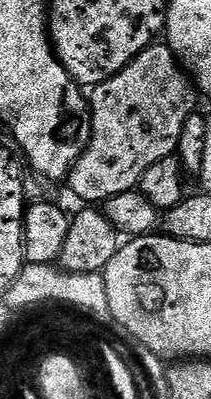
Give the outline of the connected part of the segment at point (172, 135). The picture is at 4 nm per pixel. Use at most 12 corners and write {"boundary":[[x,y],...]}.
{"boundary":[[165,44],[91,90],[85,204],[177,153],[195,87]]}

